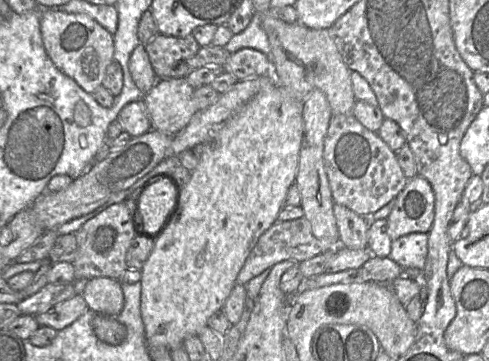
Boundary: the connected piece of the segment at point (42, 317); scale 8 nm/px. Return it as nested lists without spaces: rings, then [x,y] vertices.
[[[81,294],[59,302],[46,312],[33,315],[40,326],[50,326],[60,331],[77,320],[87,309],[87,302]]]

